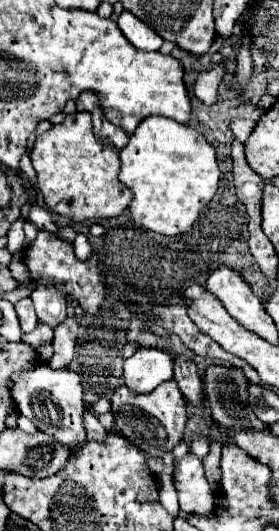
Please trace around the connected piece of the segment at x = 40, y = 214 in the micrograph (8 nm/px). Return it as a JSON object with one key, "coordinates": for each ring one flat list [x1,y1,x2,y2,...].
{"coordinates":[[32,200,32,210,30,210,30,222,40,228,40,230,48,230,48,232,58,232,58,224,52,220,52,212,48,208,38,208,36,202]]}

